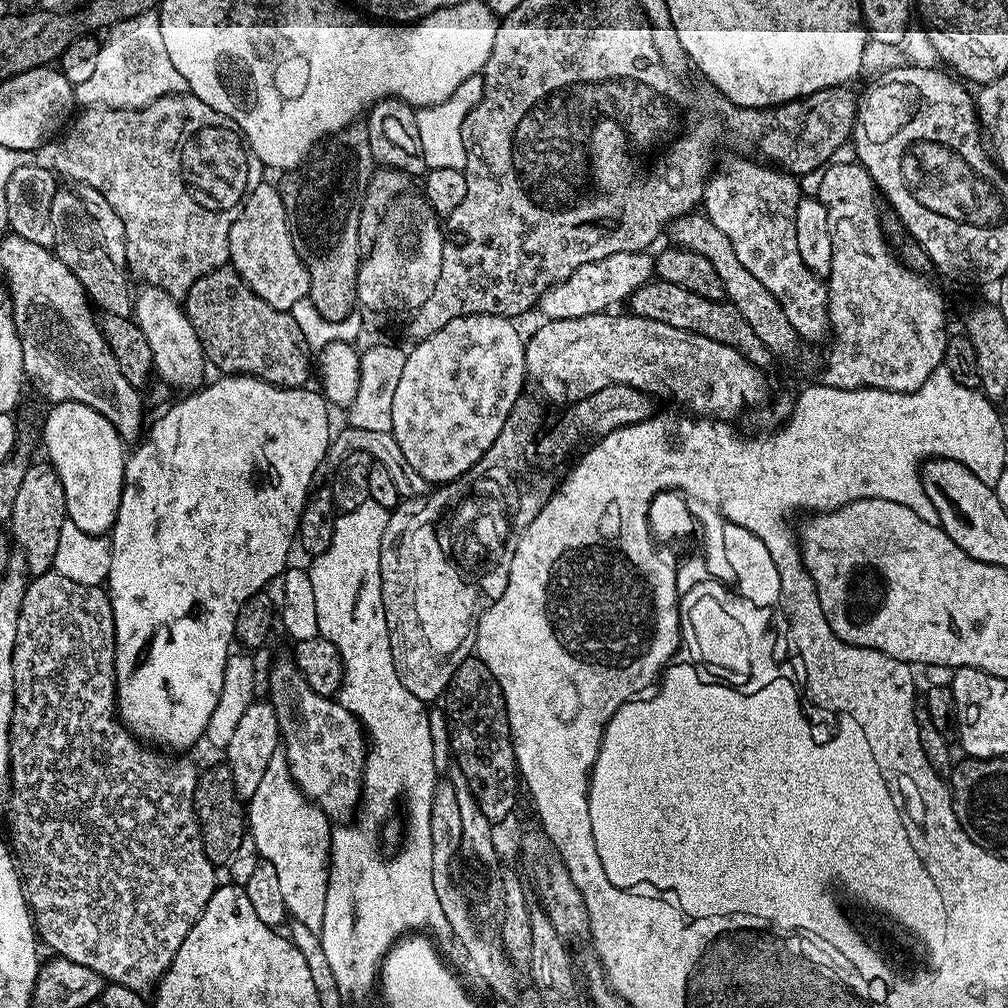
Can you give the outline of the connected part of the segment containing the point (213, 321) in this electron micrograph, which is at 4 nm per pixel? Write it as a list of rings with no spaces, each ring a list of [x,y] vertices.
[[[231,266],[215,268],[194,286],[182,298],[184,313],[190,318],[190,326],[194,326],[194,334],[198,334],[198,342],[204,351],[204,359],[209,365],[217,368],[217,373],[234,376],[253,376],[259,380],[270,382],[279,388],[302,388],[309,383],[308,375],[314,372],[314,351],[307,344],[305,334],[292,317],[291,312],[274,310],[270,302],[262,302],[250,290],[248,283],[237,274]]]

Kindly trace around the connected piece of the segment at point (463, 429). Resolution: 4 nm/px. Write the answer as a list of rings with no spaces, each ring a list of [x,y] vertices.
[[[463,316],[462,318],[454,318],[454,322],[446,322],[446,326],[442,326],[442,330],[438,330],[434,334],[430,334],[426,339],[419,341],[415,345],[416,349],[409,351],[405,358],[405,366],[402,371],[402,378],[399,379],[398,386],[395,387],[392,411],[390,413],[390,431],[393,438],[398,442],[398,446],[402,450],[402,454],[406,454],[406,462],[410,462],[410,466],[414,466],[414,470],[418,470],[418,474],[422,474],[422,478],[427,480],[429,485],[443,486],[459,481],[459,476],[467,477],[471,473],[472,468],[484,457],[486,450],[490,450],[490,446],[494,446],[494,438],[500,436],[502,426],[506,422],[506,418],[510,414],[510,410],[516,405],[516,401],[521,399],[520,392],[526,385],[526,354],[524,353],[525,337],[520,337],[520,332],[515,328],[513,321],[506,316]]]

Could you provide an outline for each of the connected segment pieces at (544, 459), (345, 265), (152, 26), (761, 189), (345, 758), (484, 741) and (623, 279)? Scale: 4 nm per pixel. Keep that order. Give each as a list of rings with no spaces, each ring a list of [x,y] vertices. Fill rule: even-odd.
[[[615,384],[606,386],[606,390],[598,390],[598,394],[590,394],[582,398],[577,404],[567,405],[561,411],[564,413],[561,414],[560,421],[549,432],[548,429],[541,431],[534,445],[535,459],[537,456],[544,468],[556,468],[571,454],[572,448],[578,447],[583,440],[591,441],[593,438],[610,434],[622,426],[647,420],[654,412],[650,397],[652,396],[647,391]]]
[[[347,124],[319,152],[320,157],[312,168],[301,166],[285,171],[285,176],[278,180],[278,187],[292,241],[304,259],[310,278],[307,297],[322,318],[340,321],[358,304],[356,279],[362,259],[359,214],[374,169],[366,124]]]
[[[155,11],[143,12],[129,20],[123,20],[107,29],[105,40],[95,63],[94,74],[88,81],[75,87],[75,103],[84,108],[145,108],[163,96],[179,96],[188,92],[188,83],[181,80],[170,54],[166,54],[166,42],[162,42],[162,26]]]
[[[751,159],[728,160],[713,171],[704,187],[703,211],[710,222],[730,238],[738,262],[778,298],[778,306],[782,306],[801,341],[820,340],[823,336],[825,339],[830,332],[828,285],[802,262],[802,254],[798,254],[795,246],[789,246],[796,230],[794,218],[798,202],[802,198],[797,177],[771,163]]]
[[[292,658],[273,659],[267,699],[274,706],[274,714],[278,714],[282,751],[288,759],[294,782],[328,815],[329,821],[347,821],[360,802],[364,787],[364,757],[370,751],[360,721],[335,699],[314,694]]]
[[[473,654],[467,656],[454,670],[442,705],[448,711],[448,740],[452,743],[455,767],[466,774],[466,782],[482,809],[493,822],[504,820],[516,808],[516,791],[521,791],[512,732],[502,716],[502,686],[490,670]],[[500,716],[500,720],[498,719]]]
[[[647,251],[643,252],[623,252],[622,254],[612,254],[610,258],[602,258],[598,262],[586,262],[586,266],[578,266],[570,278],[566,278],[562,283],[556,284],[552,288],[547,288],[544,295],[540,297],[538,312],[544,320],[565,320],[566,318],[586,318],[586,314],[598,314],[607,312],[613,306],[629,299],[636,291],[649,283],[654,276],[654,260]]]

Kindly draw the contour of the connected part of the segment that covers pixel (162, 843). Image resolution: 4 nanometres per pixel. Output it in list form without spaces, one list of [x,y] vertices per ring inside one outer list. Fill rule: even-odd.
[[[54,570],[44,572],[29,583],[18,616],[18,638],[14,646],[14,690],[16,706],[10,738],[10,844],[18,861],[18,871],[39,939],[43,943],[45,940],[56,951],[53,953],[57,957],[78,962],[78,966],[90,966],[90,970],[98,970],[98,974],[102,974],[105,981],[121,984],[141,994],[151,993],[160,983],[160,978],[166,974],[170,962],[174,962],[178,946],[186,942],[186,934],[190,934],[194,922],[198,922],[198,918],[204,913],[206,902],[210,902],[210,898],[216,893],[218,868],[210,862],[210,858],[206,858],[206,850],[202,846],[200,819],[196,817],[196,787],[200,781],[198,768],[180,760],[184,758],[167,760],[163,751],[153,750],[147,743],[141,742],[129,732],[116,711],[116,631],[112,599],[103,587],[95,588],[70,582],[70,578],[62,578],[62,574]]]

